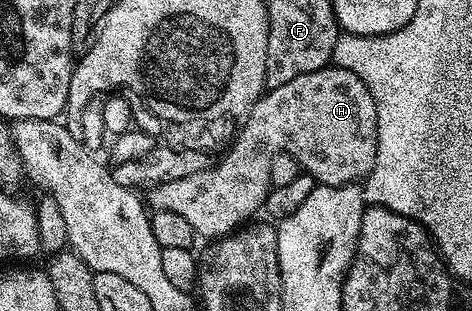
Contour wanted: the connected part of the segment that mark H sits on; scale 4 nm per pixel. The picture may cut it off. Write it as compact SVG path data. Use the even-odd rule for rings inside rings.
M337 66L312 70L312 74L300 74L300 78L284 82L284 86L269 89L255 102L248 118L242 121L238 135L226 149L225 156L196 174L182 175L175 180L165 180L162 184L153 185L148 192L148 204L153 211L170 210L180 214L199 237L223 238L245 225L249 221L246 219L263 207L271 190L272 158L277 152L287 152L296 157L299 165L318 184L327 184L329 187L358 184L365 181L376 162L377 133L376 102L359 76L352 74L352 70Z

